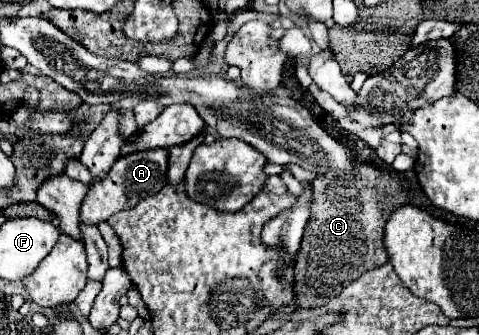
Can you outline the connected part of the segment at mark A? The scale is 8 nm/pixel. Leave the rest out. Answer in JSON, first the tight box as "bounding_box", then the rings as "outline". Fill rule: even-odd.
{"bounding_box":[80,149,168,225],"outline":[[[150,149],[140,153],[130,153],[128,157],[118,157],[102,179],[96,179],[82,205],[80,205],[80,221],[84,225],[98,225],[102,221],[108,221],[114,213],[122,209],[136,207],[142,199],[156,195],[156,189],[160,191],[166,185],[166,169],[168,169],[168,153],[166,149]]]}

